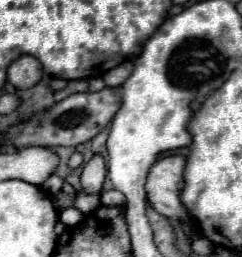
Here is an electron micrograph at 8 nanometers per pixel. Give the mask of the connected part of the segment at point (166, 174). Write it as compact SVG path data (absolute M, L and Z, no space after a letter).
M170 155L158 159L146 177L146 199L160 215L168 219L192 221L184 205L180 203L180 179L186 159L182 155Z

